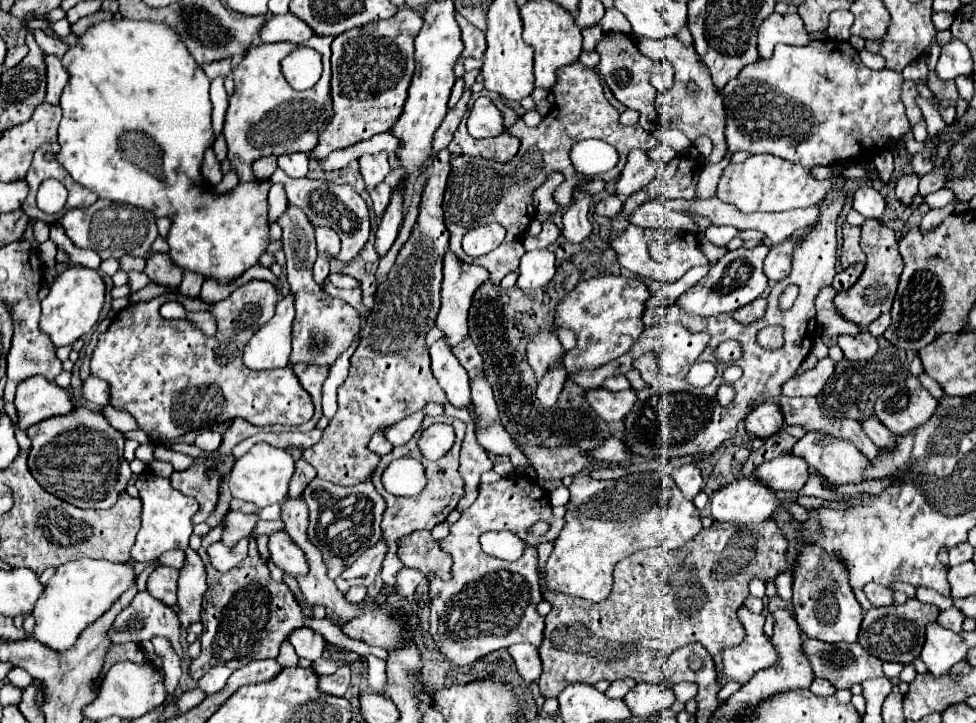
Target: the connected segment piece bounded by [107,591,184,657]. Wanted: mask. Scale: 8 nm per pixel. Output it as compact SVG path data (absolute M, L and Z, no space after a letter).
M147 591L143 593L137 593L137 597L115 617L111 629L107 631L111 643L117 643L117 645L123 645L123 643L129 643L129 641L135 641L135 643L143 643L143 641L149 641L153 639L155 635L161 635L161 637L167 637L173 645L176 653L182 657L183 647L180 643L180 623L175 611L167 605L161 605L161 601L149 597Z

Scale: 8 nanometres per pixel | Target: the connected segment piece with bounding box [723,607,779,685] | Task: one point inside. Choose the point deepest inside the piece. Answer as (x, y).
(757, 653)

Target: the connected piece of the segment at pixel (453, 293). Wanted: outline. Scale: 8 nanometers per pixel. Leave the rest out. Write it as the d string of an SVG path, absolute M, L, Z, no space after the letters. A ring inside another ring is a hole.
M447 251L443 261L443 287L441 287L441 307L437 315L437 327L447 335L449 345L457 345L469 331L467 325L467 311L471 307L473 293L489 279L489 273L483 267L473 267L455 257L455 253Z

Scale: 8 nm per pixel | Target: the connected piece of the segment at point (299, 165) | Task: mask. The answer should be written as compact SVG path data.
M291 153L279 157L279 169L283 169L289 177L305 177L307 175L307 155L305 153Z

